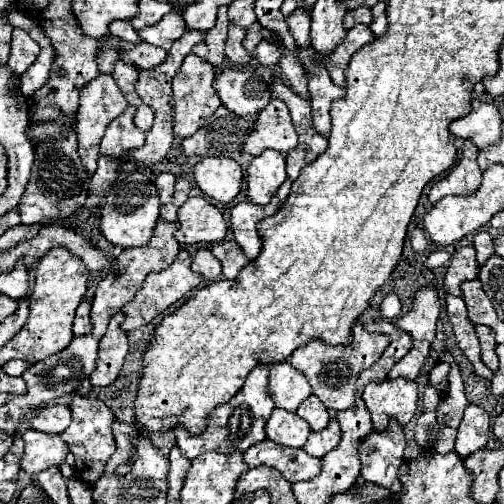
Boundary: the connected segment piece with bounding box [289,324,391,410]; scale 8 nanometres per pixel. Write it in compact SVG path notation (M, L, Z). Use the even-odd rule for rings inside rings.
M355 324L355 330L353 332L353 344L341 344L341 346L331 346L331 344L325 344L321 340L309 340L305 346L297 348L289 362L307 376L311 388L313 388L313 394L323 402L327 404L327 408L333 408L333 410L349 410L349 408L355 408L355 390L357 390L357 378L363 370L367 370L373 362L379 360L379 356L383 354L383 350L389 346L391 338L385 336L385 334L375 334L375 332L367 332L361 324Z

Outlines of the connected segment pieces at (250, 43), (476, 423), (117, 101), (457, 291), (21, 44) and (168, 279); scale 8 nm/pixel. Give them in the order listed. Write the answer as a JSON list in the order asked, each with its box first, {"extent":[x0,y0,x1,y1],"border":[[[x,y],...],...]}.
[{"extent":[245,22,261,54],"border":[[[255,22],[245,36],[245,48],[249,54],[255,54],[255,46],[261,42],[261,32],[257,32],[257,28],[259,28],[259,22]]]},{"extent":[455,402,489,458],"border":[[[469,402],[467,410],[461,418],[461,424],[457,428],[457,440],[455,440],[455,452],[465,458],[477,450],[481,450],[487,444],[489,436],[489,414],[479,408],[477,404]]]},{"extent":[75,74,127,174],"border":[[[99,74],[89,84],[85,84],[79,94],[81,94],[81,102],[79,102],[79,110],[77,110],[77,116],[75,116],[77,118],[75,132],[77,132],[77,138],[79,138],[79,156],[81,156],[81,162],[83,162],[85,170],[87,170],[87,174],[91,174],[91,170],[93,172],[97,170],[97,160],[101,156],[99,142],[103,138],[103,132],[109,126],[109,122],[113,118],[117,118],[127,108],[127,100],[119,92],[119,88],[117,88],[117,84],[115,84],[115,80],[113,80],[111,74]]]},{"extent":[443,246,479,296],"border":[[[473,246],[457,248],[443,280],[445,292],[453,296],[461,296],[461,282],[477,278],[477,272],[479,272],[479,264],[475,260],[475,248]]]},{"extent":[7,30,39,76],"border":[[[15,30],[13,44],[11,44],[11,56],[7,60],[7,66],[13,68],[15,76],[21,76],[25,72],[25,68],[29,68],[29,64],[33,64],[33,60],[37,58],[37,52],[39,52],[37,42],[29,34]]]},{"extent":[121,250,203,332],"border":[[[181,250],[181,252],[177,254],[177,258],[173,260],[173,264],[171,264],[167,270],[151,272],[151,274],[145,278],[143,286],[139,288],[139,292],[135,294],[135,298],[121,308],[123,314],[125,314],[125,322],[121,324],[121,328],[123,328],[125,332],[131,332],[131,330],[135,330],[135,328],[139,328],[139,326],[149,324],[149,322],[151,322],[155,316],[159,316],[167,306],[171,306],[171,304],[177,302],[179,298],[187,296],[201,280],[203,280],[203,278],[191,270],[191,254],[189,254],[187,250]]]}]

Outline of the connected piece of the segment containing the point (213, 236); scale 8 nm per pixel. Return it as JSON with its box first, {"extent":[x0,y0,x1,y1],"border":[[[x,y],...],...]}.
{"extent":[175,196,227,244],"border":[[[191,196],[181,208],[177,220],[181,226],[175,232],[181,244],[199,242],[221,242],[227,234],[227,222],[217,206],[203,196]]]}

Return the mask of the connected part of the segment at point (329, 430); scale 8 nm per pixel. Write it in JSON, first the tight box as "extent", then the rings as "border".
{"extent":[303,418,341,456],"border":[[[331,418],[327,428],[309,434],[309,440],[305,442],[303,450],[309,452],[311,456],[325,456],[329,450],[333,450],[339,444],[339,440],[341,440],[339,422],[335,418]]]}

